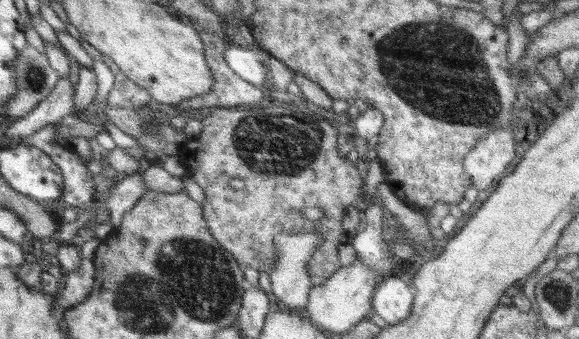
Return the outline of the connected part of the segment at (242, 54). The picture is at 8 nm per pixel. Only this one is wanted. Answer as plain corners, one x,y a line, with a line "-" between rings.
232,40
223,55
228,67
248,83
261,86
268,78
267,61
271,56
255,43
250,47
241,47

